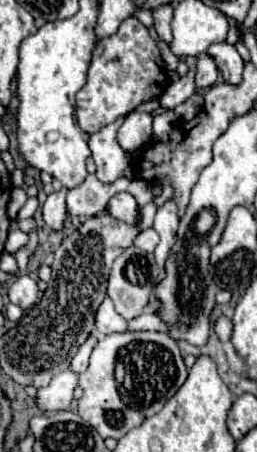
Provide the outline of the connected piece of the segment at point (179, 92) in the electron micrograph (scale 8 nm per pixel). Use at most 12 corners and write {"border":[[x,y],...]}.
{"border":[[188,59],[188,73],[170,83],[158,97],[162,109],[174,109],[194,93],[196,59]]}

